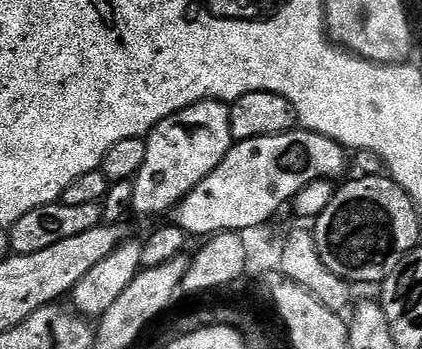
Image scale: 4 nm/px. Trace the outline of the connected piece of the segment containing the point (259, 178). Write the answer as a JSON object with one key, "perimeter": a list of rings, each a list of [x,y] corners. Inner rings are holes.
{"perimeter":[[[295,127],[288,133],[268,135],[260,139],[248,139],[231,144],[228,155],[203,181],[188,194],[172,211],[173,224],[179,225],[191,238],[209,239],[215,233],[243,231],[250,228],[269,226],[270,220],[293,202],[294,196],[308,183],[338,179],[348,167],[348,150],[346,146],[336,143],[319,133]]]}

